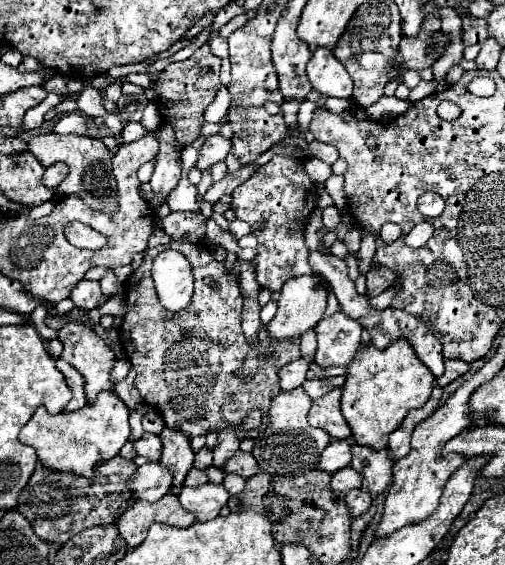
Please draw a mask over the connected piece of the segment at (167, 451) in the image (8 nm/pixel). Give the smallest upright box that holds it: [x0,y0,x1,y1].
[159,427,193,489]

